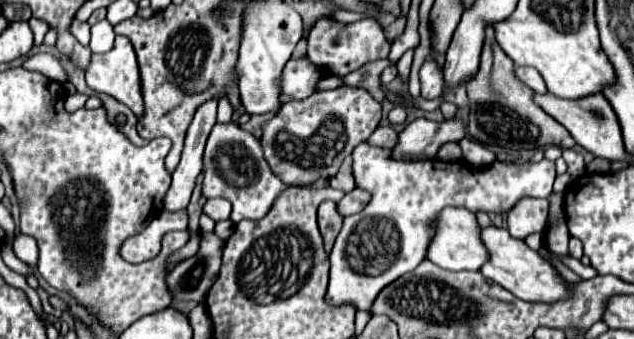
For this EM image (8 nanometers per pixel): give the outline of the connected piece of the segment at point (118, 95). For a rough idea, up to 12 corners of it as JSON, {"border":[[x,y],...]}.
{"border":[[128,38],[94,54],[86,84],[144,114],[140,70]]}

